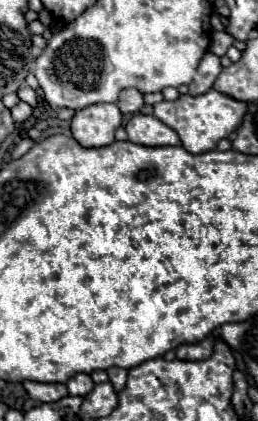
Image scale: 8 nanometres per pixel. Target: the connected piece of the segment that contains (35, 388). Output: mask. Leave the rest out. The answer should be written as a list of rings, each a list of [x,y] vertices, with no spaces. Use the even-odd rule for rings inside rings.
[[[25,381],[23,383],[29,397],[41,403],[53,403],[67,395],[67,387],[63,383],[39,383],[39,381]]]

